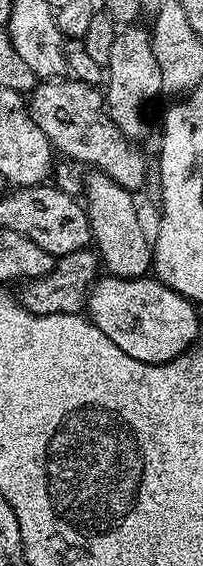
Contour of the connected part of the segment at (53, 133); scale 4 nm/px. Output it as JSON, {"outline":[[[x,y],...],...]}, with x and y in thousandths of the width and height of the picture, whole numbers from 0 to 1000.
{"outline":[[[369,138],[325,140],[251,140],[182,147],[138,173],[153,208],[246,246],[271,267],[300,267],[365,283],[463,290],[443,293],[517,306],[621,336],[680,337],[719,318],[714,276],[660,260],[675,256],[660,256],[645,246],[611,240],[562,219],[562,212],[547,212],[517,168],[468,150]]]}

